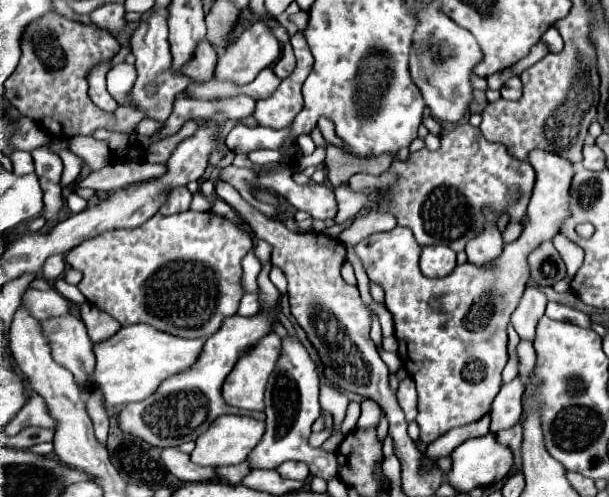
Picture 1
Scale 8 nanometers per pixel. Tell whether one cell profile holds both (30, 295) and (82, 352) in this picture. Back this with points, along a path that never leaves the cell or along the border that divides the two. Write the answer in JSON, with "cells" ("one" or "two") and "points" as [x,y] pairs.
{"cells":"two","points":[[41,321],[48,320],[48,318],[64,317],[68,314],[75,312]]}

